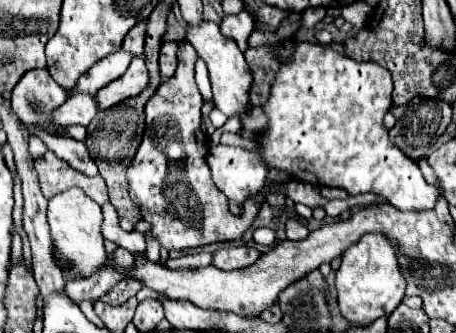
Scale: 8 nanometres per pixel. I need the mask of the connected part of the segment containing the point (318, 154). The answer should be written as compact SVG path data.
M294 43L292 57L280 63L280 69L272 81L270 95L262 105L262 111L268 119L268 125L254 139L256 151L242 147L212 147L206 155L206 161L212 171L216 187L234 203L244 203L248 197L256 195L268 181L272 169L290 175L292 179L306 181L318 187L338 187L348 195L374 193L386 199L400 211L422 211L432 209L436 203L436 189L430 187L416 161L406 157L398 147L388 139L388 129L384 127L384 115L392 107L392 75L378 63L354 61L346 55L336 53L330 47L312 45L312 43Z

